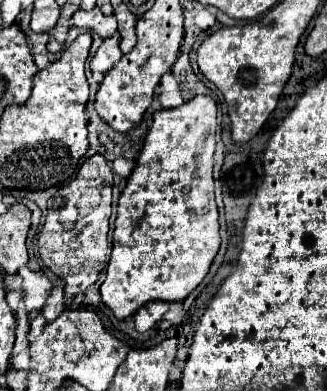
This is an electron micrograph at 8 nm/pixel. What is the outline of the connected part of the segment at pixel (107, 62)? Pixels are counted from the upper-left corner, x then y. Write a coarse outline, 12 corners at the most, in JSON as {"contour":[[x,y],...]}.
{"contour":[[119,34],[103,40],[91,70],[109,72],[121,58]]}

